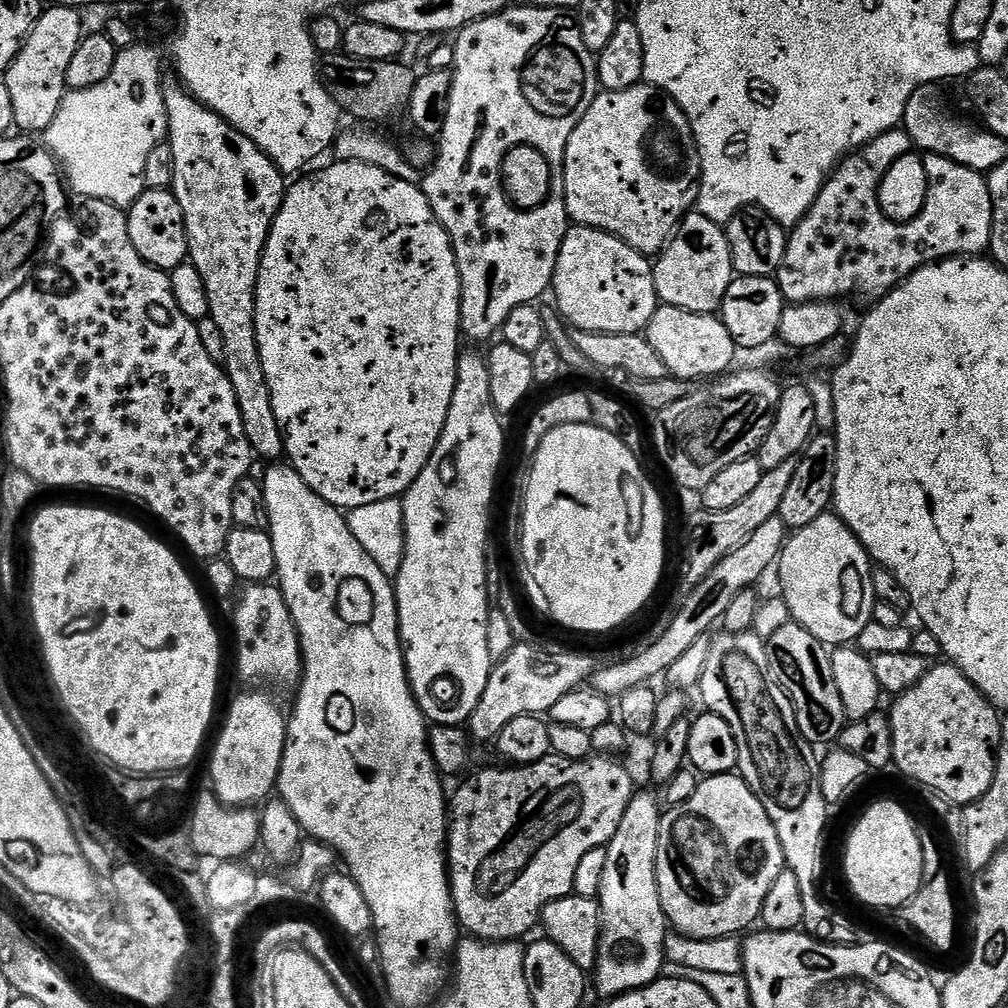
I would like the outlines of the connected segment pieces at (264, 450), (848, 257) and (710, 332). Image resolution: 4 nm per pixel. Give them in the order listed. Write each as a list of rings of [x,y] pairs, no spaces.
[[[165,79],[162,91],[168,115],[166,143],[174,150],[174,182],[170,191],[178,198],[178,206],[182,206],[190,262],[198,274],[202,274],[202,282],[206,282],[206,298],[210,298],[209,317],[222,334],[222,367],[234,386],[234,398],[242,414],[242,430],[246,430],[253,453],[264,461],[276,462],[279,456],[281,459],[285,455],[284,439],[278,418],[274,418],[274,406],[270,402],[270,390],[256,341],[256,283],[272,223],[284,201],[285,177],[258,145],[227,124],[218,113],[211,112],[179,79]]]
[[[893,130],[891,132],[883,132],[881,136],[871,140],[869,144],[863,144],[861,148],[857,148],[849,152],[848,155],[836,165],[836,171],[833,172],[832,175],[829,176],[827,182],[824,183],[822,190],[818,194],[818,198],[810,206],[808,213],[806,213],[803,218],[801,218],[800,221],[796,223],[795,228],[791,229],[788,238],[788,245],[786,246],[786,254],[782,258],[782,266],[775,274],[774,279],[776,283],[780,285],[780,292],[783,294],[784,299],[788,304],[810,304],[813,300],[827,300],[829,302],[836,302],[841,299],[839,296],[852,295],[861,296],[862,299],[868,300],[867,302],[875,302],[884,299],[884,297],[887,296],[889,292],[893,292],[894,289],[899,288],[900,285],[903,284],[913,272],[917,272],[917,270],[919,270],[919,268],[923,268],[925,264],[935,264],[937,260],[946,260],[949,258],[976,258],[989,251],[990,245],[992,243],[992,199],[990,198],[990,190],[988,189],[988,181],[986,179],[985,173],[976,172],[974,169],[967,168],[964,165],[959,165],[958,162],[948,160],[946,157],[936,156],[934,153],[925,152],[922,156],[924,161],[922,161],[920,164],[921,170],[924,171],[924,176],[888,176],[892,172],[892,167],[894,167],[895,164],[899,162],[899,160],[906,159],[907,156],[911,154],[911,152],[914,152],[914,145],[906,131]]]
[[[669,304],[657,307],[648,323],[646,335],[650,346],[658,350],[658,358],[662,358],[668,375],[677,376],[680,380],[700,382],[703,376],[719,377],[733,367],[732,359],[738,355],[734,338],[730,330],[726,330],[723,320],[719,315],[707,312],[691,312]]]

